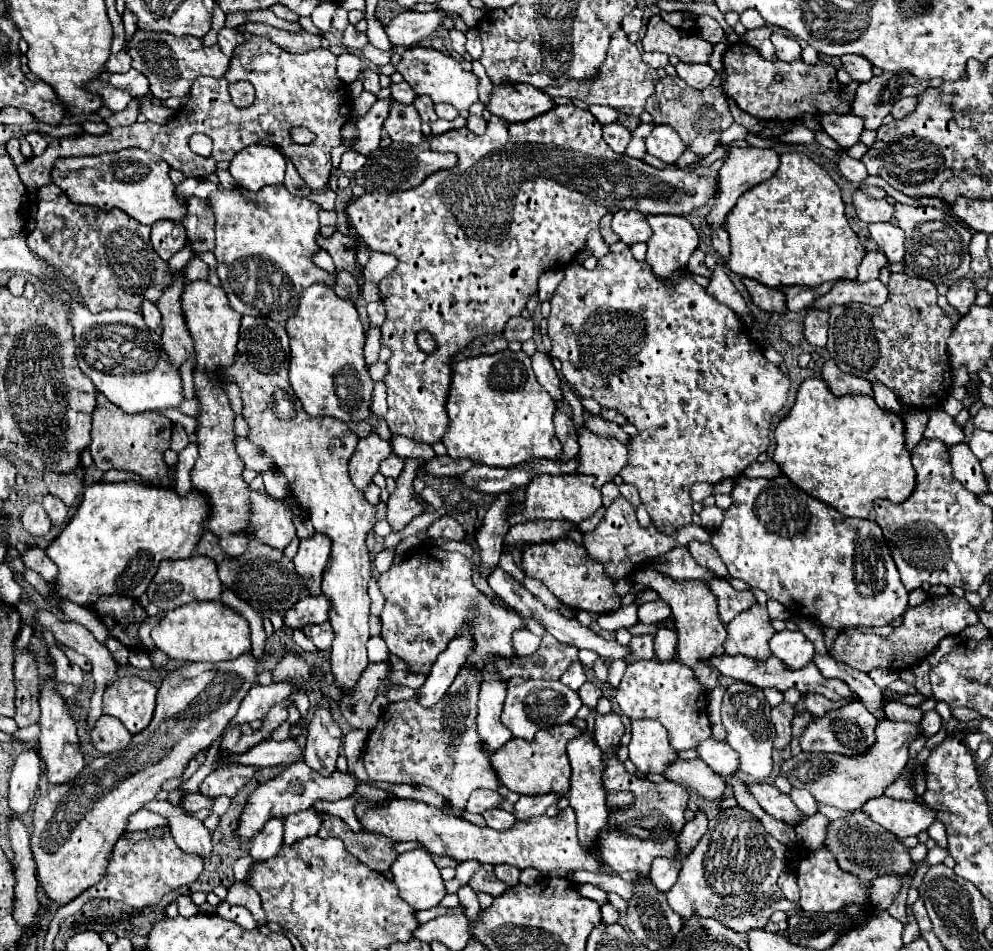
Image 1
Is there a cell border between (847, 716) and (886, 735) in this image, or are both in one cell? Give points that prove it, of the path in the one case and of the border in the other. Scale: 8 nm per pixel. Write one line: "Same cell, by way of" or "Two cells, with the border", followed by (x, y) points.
Two cells, with the border (803, 751), (842, 754), (843, 756), (850, 757), (860, 756), (862, 753), (867, 753), (867, 750), (874, 744), (878, 721)

